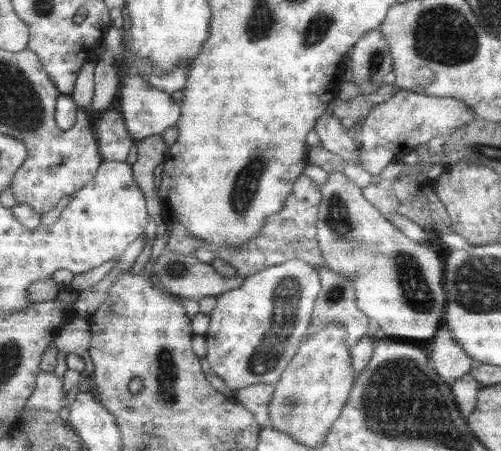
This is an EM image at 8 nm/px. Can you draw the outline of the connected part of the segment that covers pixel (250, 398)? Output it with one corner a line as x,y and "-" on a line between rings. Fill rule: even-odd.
258,383
241,389
236,389
234,394
238,401
247,411
250,411
260,428
271,425
269,419
269,402
272,398
274,384

